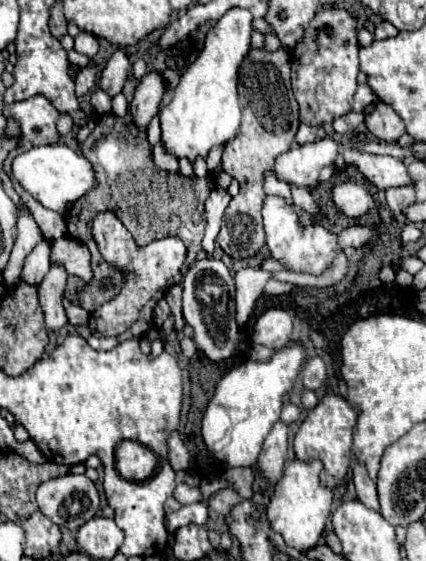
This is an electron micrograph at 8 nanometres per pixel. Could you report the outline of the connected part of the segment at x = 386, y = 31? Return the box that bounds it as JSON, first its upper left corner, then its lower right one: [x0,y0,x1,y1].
[375,21,399,39]

